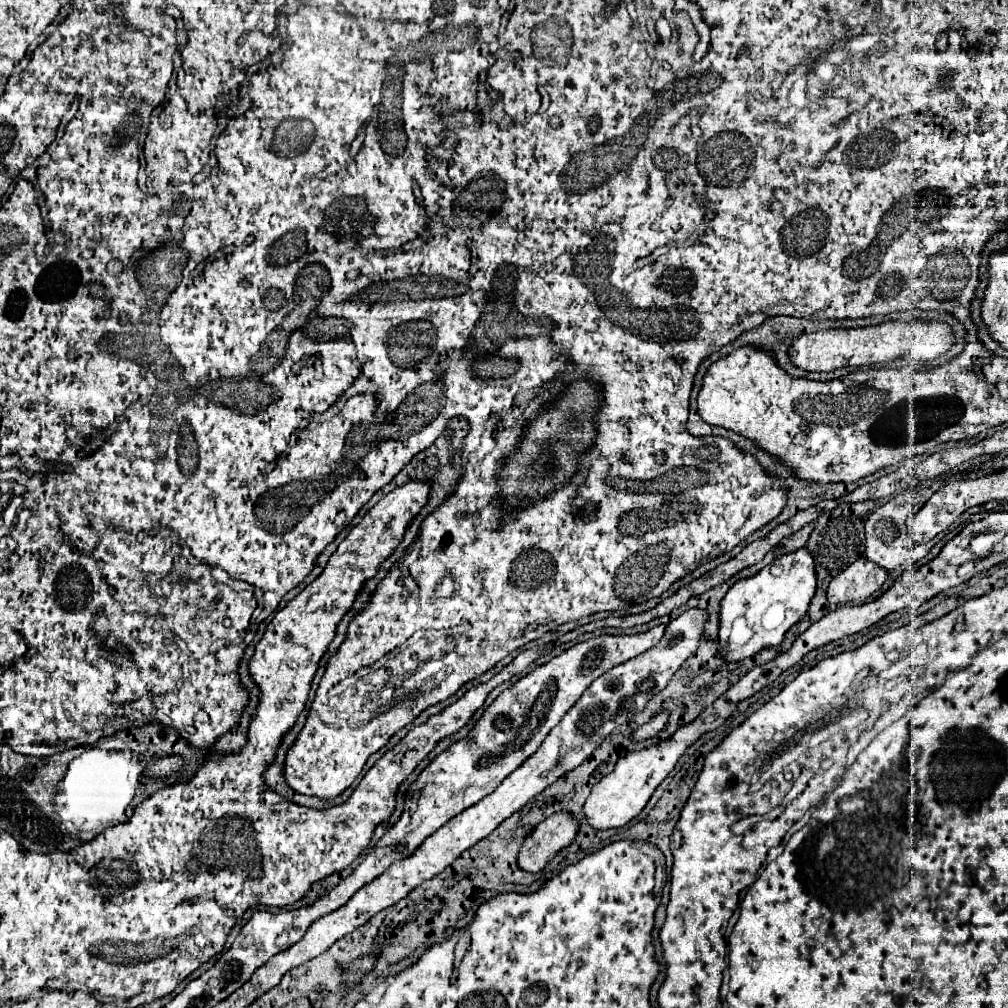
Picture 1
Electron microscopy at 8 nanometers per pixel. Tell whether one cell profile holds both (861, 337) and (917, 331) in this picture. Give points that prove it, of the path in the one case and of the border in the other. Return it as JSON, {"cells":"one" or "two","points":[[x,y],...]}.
{"cells":"one","points":[[877,340],[886,347],[917,340]]}

